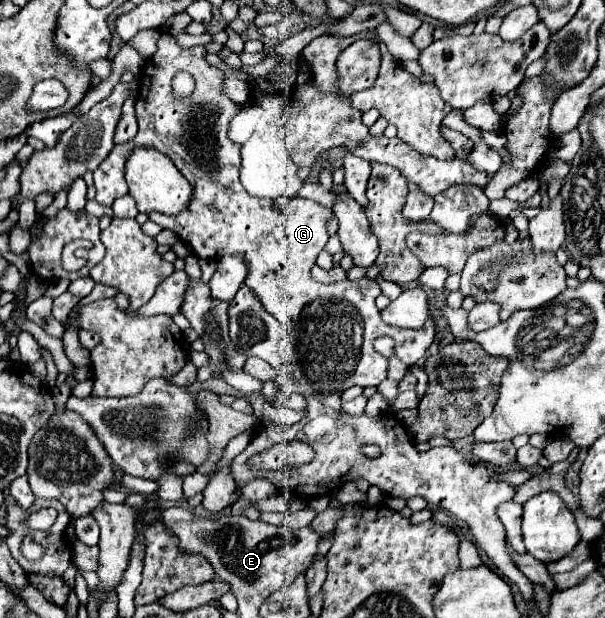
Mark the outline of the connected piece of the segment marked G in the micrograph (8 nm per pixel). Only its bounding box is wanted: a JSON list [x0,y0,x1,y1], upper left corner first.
[94,33,534,601]

